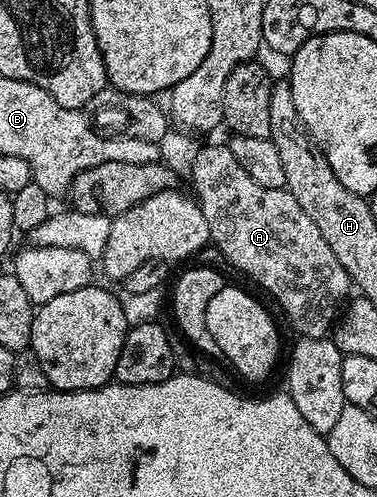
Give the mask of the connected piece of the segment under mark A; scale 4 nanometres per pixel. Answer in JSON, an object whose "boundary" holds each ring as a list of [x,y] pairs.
{"boundary":[[[237,158],[234,160],[223,160],[223,172],[209,172],[209,190],[207,192],[198,192],[195,194],[196,201],[199,203],[202,209],[202,214],[205,216],[206,222],[210,226],[210,234],[212,243],[216,245],[220,252],[241,272],[247,274],[251,279],[255,280],[265,291],[269,292],[281,306],[284,314],[287,316],[287,320],[290,326],[295,330],[295,334],[305,338],[324,338],[332,329],[344,302],[348,299],[349,288],[352,287],[352,280],[345,272],[345,268],[342,267],[341,262],[337,259],[337,256],[333,253],[333,248],[329,247],[328,241],[325,240],[325,236],[322,235],[320,228],[317,224],[314,224],[305,213],[305,208],[302,208],[296,198],[291,194],[291,191],[284,189],[271,189],[264,188],[253,179],[253,176],[249,172],[242,168],[238,163]]]}

